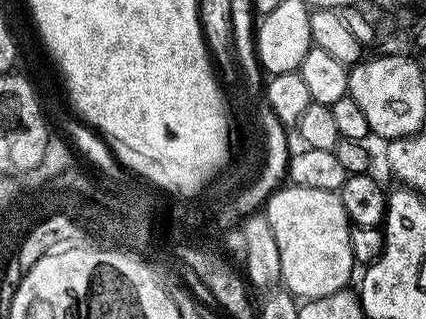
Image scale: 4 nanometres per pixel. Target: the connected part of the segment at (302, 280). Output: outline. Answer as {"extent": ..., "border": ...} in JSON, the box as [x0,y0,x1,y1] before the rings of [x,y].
{"extent":[266,185,354,301],"border":[[[284,185],[269,197],[266,206],[266,218],[273,231],[274,241],[278,245],[283,286],[297,300],[307,301],[330,297],[349,286],[348,278],[352,275],[352,267],[354,268],[352,246],[350,245],[352,227],[337,192]]]}

